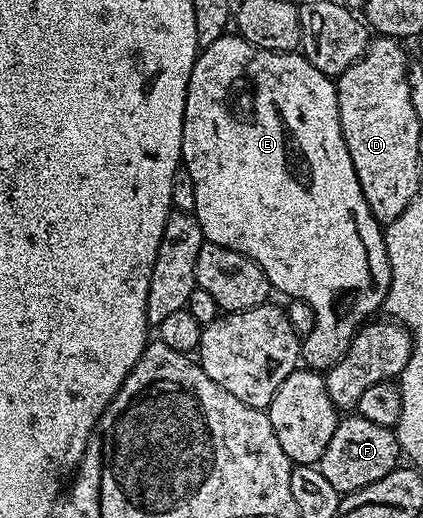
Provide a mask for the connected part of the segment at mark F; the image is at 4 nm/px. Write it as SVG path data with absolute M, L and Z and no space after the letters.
M355 412L350 416L340 417L333 432L333 440L329 440L329 448L325 448L317 465L325 480L329 480L329 484L333 484L340 495L346 496L353 490L360 490L381 480L400 465L399 458L401 459L401 451L394 429L373 424L373 420L365 420Z

